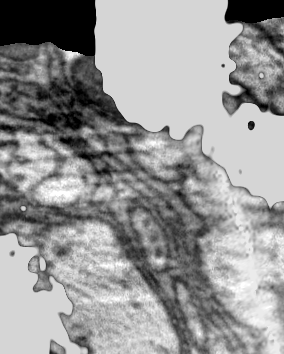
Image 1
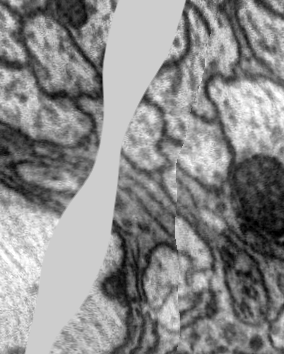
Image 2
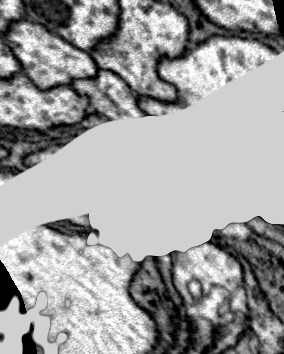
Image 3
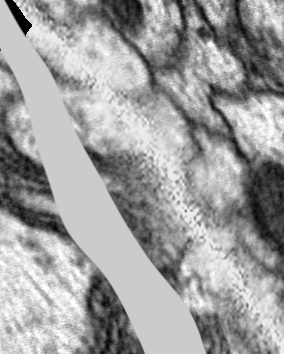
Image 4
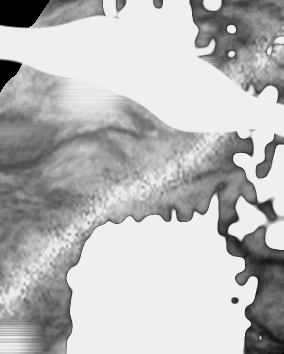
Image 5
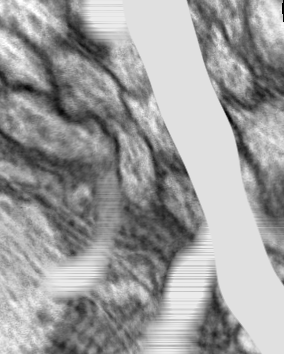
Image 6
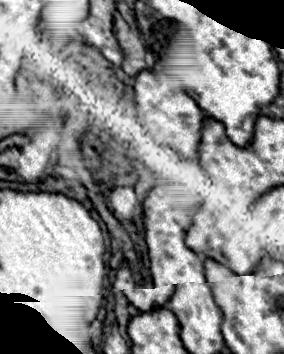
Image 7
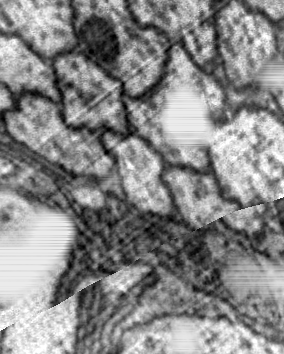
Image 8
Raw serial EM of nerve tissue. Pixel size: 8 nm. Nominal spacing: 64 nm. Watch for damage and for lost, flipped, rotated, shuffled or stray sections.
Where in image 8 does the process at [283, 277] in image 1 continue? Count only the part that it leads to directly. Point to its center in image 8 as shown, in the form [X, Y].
[92, 100]

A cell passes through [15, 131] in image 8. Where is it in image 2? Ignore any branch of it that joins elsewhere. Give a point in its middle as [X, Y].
[13, 96]

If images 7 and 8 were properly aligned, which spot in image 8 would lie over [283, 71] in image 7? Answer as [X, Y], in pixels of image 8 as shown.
[269, 101]

